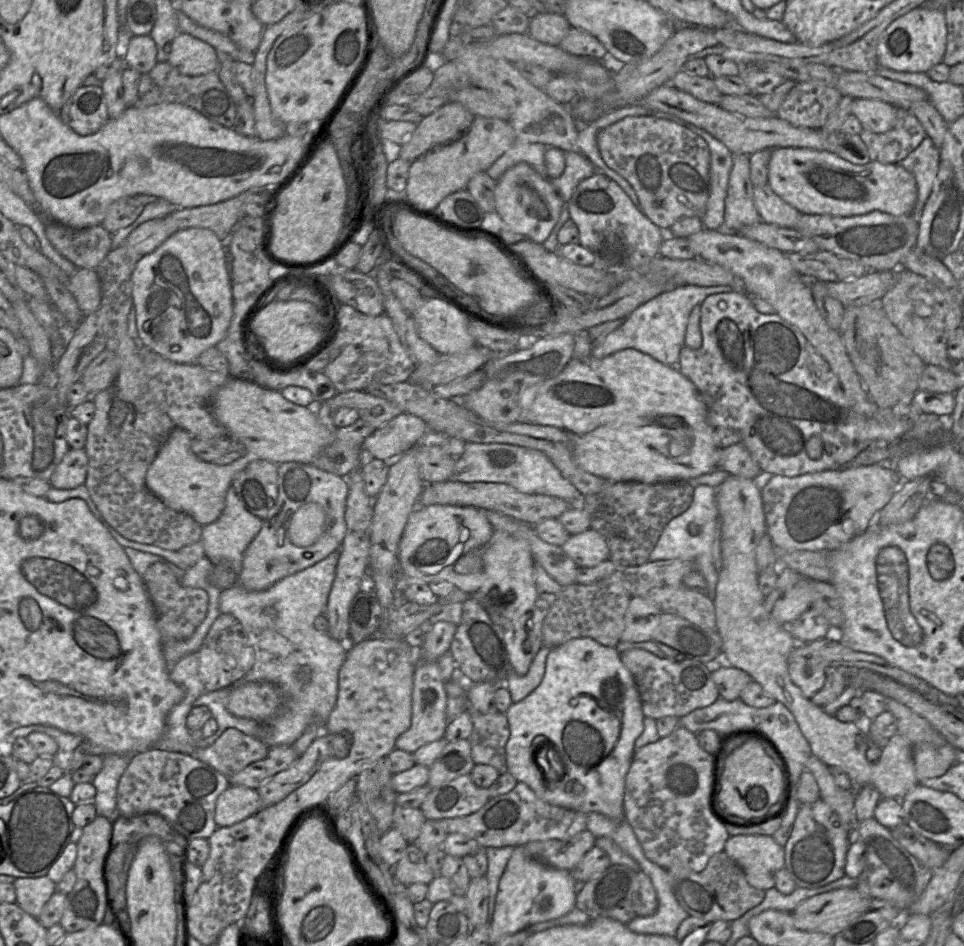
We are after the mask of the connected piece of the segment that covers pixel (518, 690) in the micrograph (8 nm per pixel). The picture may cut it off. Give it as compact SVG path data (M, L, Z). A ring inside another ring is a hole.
M542 646L533 658L528 672L523 676L518 675L510 665L510 672L505 679L505 686L510 692L513 703L524 699L541 683L545 673L546 659L551 649Z

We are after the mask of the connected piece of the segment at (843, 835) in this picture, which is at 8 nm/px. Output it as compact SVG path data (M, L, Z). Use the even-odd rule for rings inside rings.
M821 798L812 803L802 804L798 810L790 838L784 846L785 867L792 874L796 886L818 888L842 878L845 875L847 850L853 840L853 829L850 832L839 816Z

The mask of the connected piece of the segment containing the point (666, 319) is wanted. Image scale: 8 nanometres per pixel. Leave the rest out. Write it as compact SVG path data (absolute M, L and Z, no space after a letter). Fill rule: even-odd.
M684 285L664 292L636 308L624 320L624 323L610 333L604 341L595 348L593 358L602 359L623 349L636 349L655 360L672 366L679 361L681 349L685 346L685 335L689 316L693 308L701 305L710 295L729 293L735 289L731 286L696 286Z

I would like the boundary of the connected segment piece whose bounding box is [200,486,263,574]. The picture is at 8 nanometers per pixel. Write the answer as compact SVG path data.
M231 486L226 494L225 508L221 516L213 523L202 526L200 541L204 545L205 556L213 565L227 563L236 574L242 567L243 555L251 541L259 533L263 520L251 514L238 498Z

